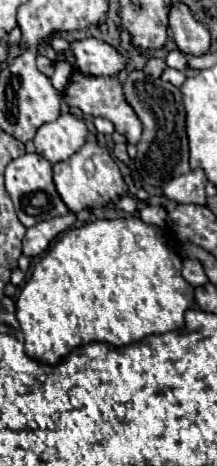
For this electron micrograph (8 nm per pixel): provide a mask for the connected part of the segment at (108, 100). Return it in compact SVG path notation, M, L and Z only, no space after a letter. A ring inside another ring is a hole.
M75 71L71 75L71 81L63 93L63 99L69 107L77 107L81 109L85 115L93 115L93 117L105 117L113 123L115 131L127 137L127 143L137 143L141 137L141 121L137 119L135 111L127 105L125 97L123 97L123 89L121 83L115 77L87 77L79 71Z

